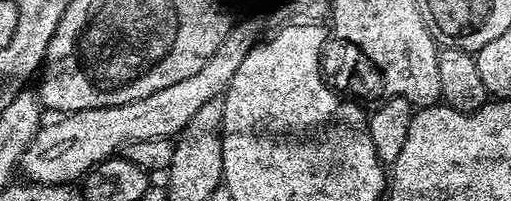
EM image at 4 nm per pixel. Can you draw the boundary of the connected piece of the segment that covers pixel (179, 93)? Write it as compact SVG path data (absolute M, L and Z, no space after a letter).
M242 16L231 31L223 35L223 43L215 47L215 55L211 55L195 75L187 75L187 79L179 79L179 83L171 83L171 87L163 87L163 91L155 91L155 95L131 103L75 111L58 116L58 121L50 125L49 122L42 124L21 156L20 171L29 176L26 178L30 182L39 185L73 183L84 178L94 165L124 150L126 145L147 139L176 138L204 101L214 100L229 88L235 71L239 71L239 63L243 63L243 59L247 59L249 52L262 40L264 29L263 22Z

